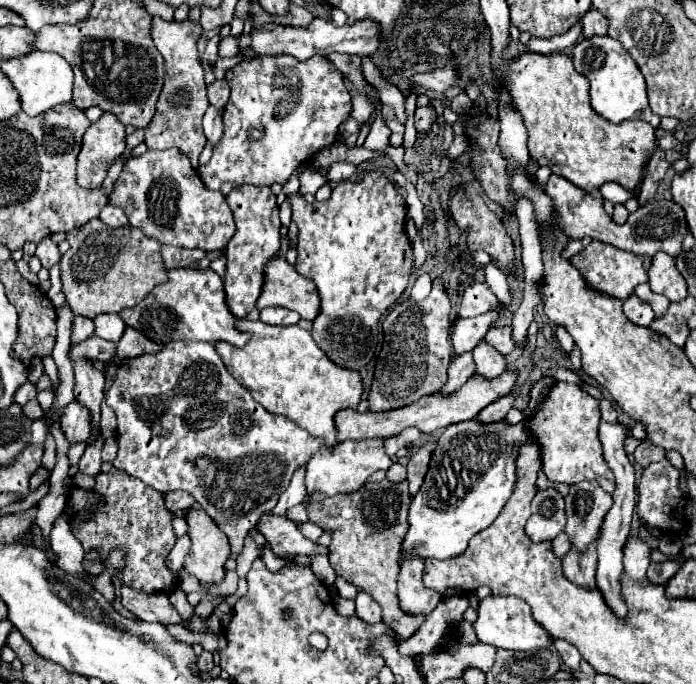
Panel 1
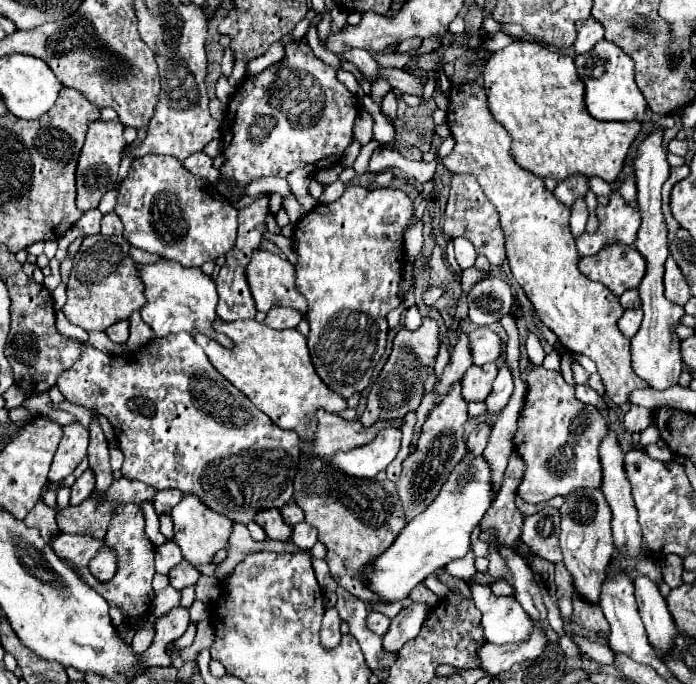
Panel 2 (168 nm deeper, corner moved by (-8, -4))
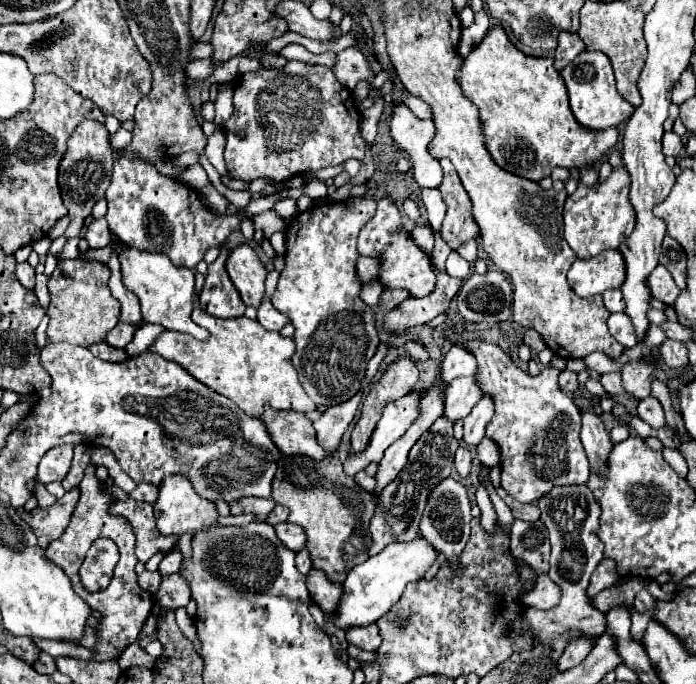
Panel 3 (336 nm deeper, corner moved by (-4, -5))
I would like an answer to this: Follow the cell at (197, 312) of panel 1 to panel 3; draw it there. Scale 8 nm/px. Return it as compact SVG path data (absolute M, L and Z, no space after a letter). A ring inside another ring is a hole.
M126 247L118 255L118 259L122 263L122 281L124 281L124 285L140 299L144 323L160 323L166 329L188 333L196 339L208 339L208 331L198 327L190 319L190 313L196 305L194 271L192 269L182 269L182 267L172 265L172 261L166 255L148 253L148 251L130 249L130 247Z

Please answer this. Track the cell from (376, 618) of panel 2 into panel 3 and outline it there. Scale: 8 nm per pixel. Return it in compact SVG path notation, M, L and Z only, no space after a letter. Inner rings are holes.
M368 625L368 627L354 627L346 631L346 643L348 645L356 645L362 651L376 651L380 647L380 633L376 625Z

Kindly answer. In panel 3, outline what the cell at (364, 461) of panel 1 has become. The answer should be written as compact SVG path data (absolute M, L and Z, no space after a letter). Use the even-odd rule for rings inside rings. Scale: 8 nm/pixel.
M412 391L404 397L388 403L388 407L384 407L384 413L372 433L368 447L358 455L348 455L348 459L344 461L346 475L356 475L370 461L378 463L382 459L384 451L388 449L388 445L392 445L396 439L400 439L404 435L404 431L408 431L410 423L420 413L420 395L422 395L422 391Z

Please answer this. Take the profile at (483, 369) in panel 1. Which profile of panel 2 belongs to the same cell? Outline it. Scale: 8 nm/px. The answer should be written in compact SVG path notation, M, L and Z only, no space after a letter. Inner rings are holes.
M474 364L472 368L468 368L468 372L462 378L462 396L468 402L478 402L488 398L496 374L498 374L496 364L484 364L484 366Z

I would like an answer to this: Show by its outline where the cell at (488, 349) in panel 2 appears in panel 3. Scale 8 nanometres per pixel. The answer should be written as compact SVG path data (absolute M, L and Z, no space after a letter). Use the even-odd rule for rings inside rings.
M450 347L440 365L440 381L444 387L448 387L452 379L462 375L476 375L476 359L460 347Z

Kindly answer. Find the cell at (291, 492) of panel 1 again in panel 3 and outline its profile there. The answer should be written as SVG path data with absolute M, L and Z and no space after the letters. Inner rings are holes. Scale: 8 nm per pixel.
M196 307L192 311L192 321L210 331L210 339L198 341L192 335L178 331L164 331L148 351L160 353L160 357L186 367L186 371L212 391L232 399L246 415L258 417L264 405L272 409L294 409L294 411L314 411L312 399L304 393L298 373L290 363L294 353L294 341L282 337L280 333L266 331L258 321L248 317L236 319L216 319L206 311Z

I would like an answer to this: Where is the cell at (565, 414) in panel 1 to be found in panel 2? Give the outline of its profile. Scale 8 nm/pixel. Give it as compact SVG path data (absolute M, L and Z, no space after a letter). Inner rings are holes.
M532 368L528 372L528 384L530 392L526 394L524 410L518 418L518 432L514 436L516 452L526 462L526 474L518 488L518 496L522 496L526 502L546 502L554 496L568 496L572 490L580 488L600 488L602 486L602 466L600 466L600 440L604 434L608 434L608 422L604 416L590 404L584 404L576 398L574 388L564 382L564 378L558 372L550 372L546 368Z

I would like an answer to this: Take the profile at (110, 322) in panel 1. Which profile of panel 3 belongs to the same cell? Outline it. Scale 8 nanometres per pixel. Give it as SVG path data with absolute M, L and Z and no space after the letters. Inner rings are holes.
M118 323L110 333L108 333L108 337L106 337L106 343L108 345L112 345L112 347L118 347L118 349L124 349L130 341L132 341L132 337L134 337L134 331L136 331L136 325L128 325L128 323Z

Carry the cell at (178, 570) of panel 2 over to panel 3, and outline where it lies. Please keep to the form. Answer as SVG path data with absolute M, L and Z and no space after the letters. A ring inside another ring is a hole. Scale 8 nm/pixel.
M178 573L164 577L156 591L156 601L160 607L170 607L170 609L186 607L190 601L188 583Z

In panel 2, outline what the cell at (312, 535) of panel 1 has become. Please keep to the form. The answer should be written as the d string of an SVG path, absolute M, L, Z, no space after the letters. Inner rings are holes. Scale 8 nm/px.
M302 522L302 524L292 526L292 538L290 538L290 540L292 540L296 546L300 546L300 548L310 550L310 548L316 544L316 540L318 540L318 532L316 532L314 526Z

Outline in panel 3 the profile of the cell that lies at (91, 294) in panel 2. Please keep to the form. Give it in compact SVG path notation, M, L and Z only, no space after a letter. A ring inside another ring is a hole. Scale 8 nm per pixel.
M78 259L60 261L54 273L48 277L50 305L48 305L48 343L72 343L90 347L92 343L100 343L106 339L108 331L120 319L120 303L110 295L108 289L108 267L104 263L82 263Z

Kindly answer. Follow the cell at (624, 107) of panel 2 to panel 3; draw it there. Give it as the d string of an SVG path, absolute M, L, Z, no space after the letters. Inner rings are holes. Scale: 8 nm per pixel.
M582 51L572 63L568 63L560 71L570 99L570 109L576 117L576 121L592 131L604 131L608 127L618 127L620 123L628 121L634 113L634 107L630 107L628 101L620 99L620 93L614 85L614 73L610 59L600 51Z

